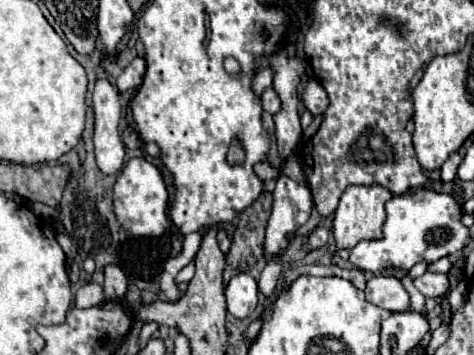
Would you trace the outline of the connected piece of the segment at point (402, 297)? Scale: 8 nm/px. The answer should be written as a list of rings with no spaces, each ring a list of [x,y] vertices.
[[[372,276],[366,284],[366,300],[390,312],[406,312],[410,306],[408,292],[402,282],[392,276]]]

